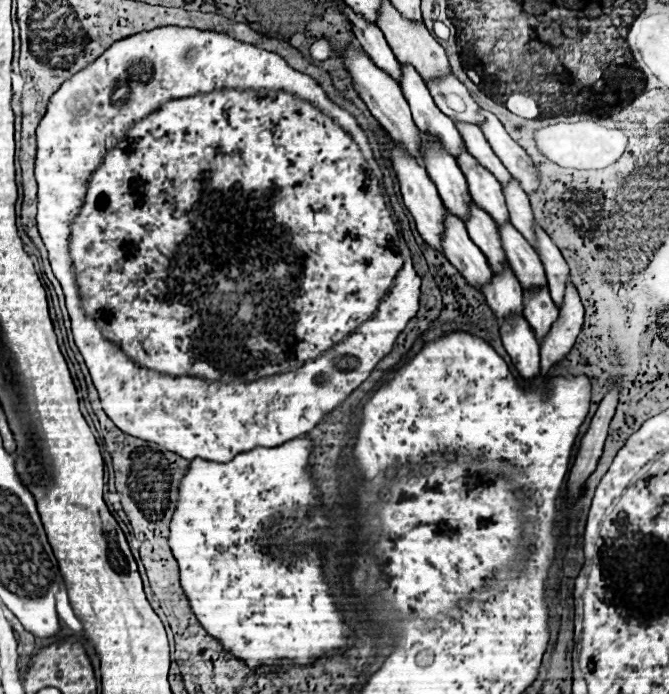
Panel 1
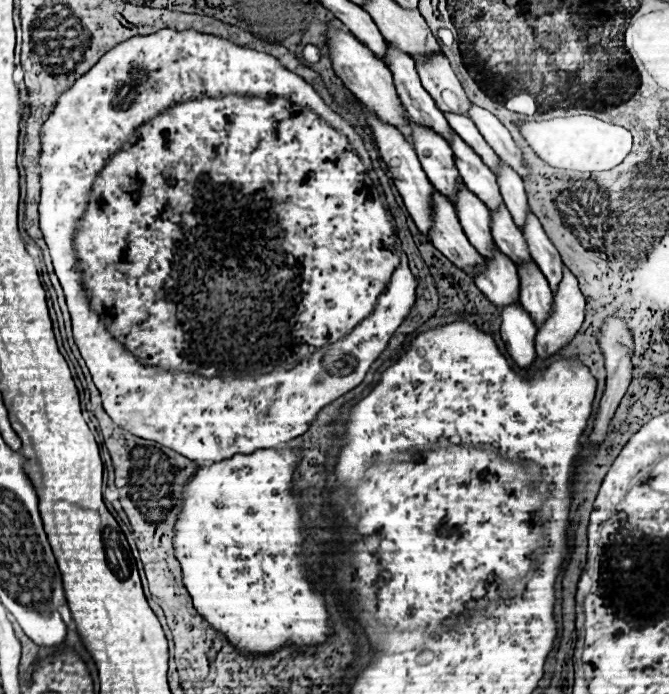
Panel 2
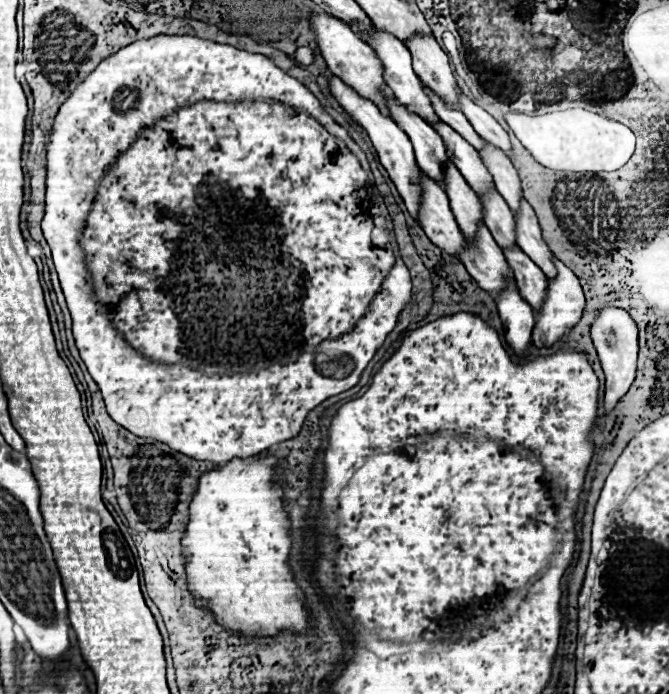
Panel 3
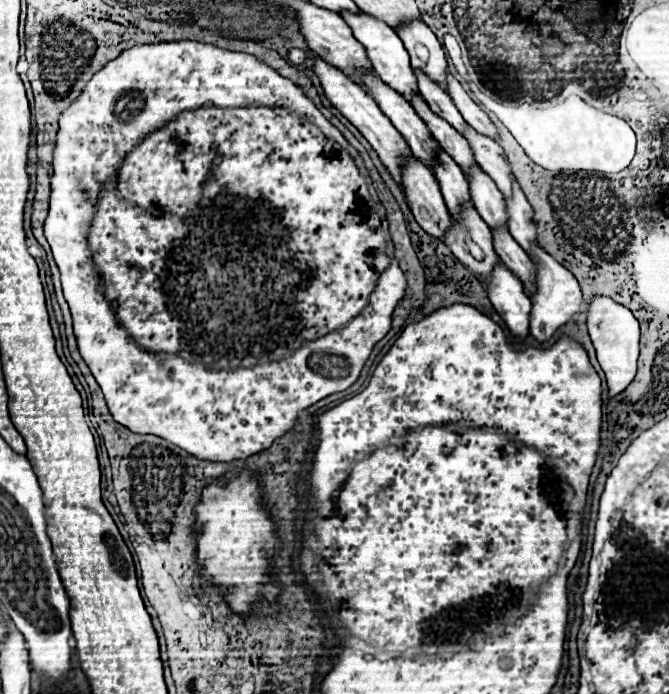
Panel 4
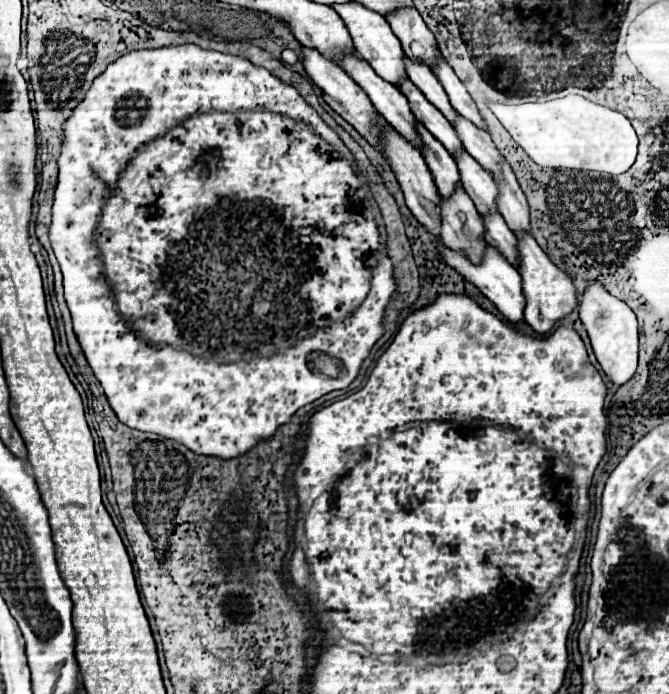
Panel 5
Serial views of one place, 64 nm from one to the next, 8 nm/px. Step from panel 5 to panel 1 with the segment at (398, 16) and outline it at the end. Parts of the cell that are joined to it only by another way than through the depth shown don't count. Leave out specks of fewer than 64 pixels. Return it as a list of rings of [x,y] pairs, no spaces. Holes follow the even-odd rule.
[[[448,74],[444,78],[426,80],[426,86],[436,102],[436,106],[450,118],[462,120],[462,122],[474,122],[480,124],[482,118],[478,118],[480,106],[474,102],[474,98],[468,94],[466,86],[454,76]]]

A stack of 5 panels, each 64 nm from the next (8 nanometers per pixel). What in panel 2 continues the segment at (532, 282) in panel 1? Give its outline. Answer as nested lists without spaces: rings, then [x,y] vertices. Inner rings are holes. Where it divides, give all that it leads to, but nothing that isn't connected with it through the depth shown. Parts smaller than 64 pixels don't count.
[[[504,204],[498,206],[498,210],[492,212],[490,218],[490,232],[494,238],[494,244],[514,262],[518,260],[526,260],[530,258],[528,250],[526,250],[526,242],[522,242],[522,232],[520,228],[514,224],[510,212],[506,210]]]

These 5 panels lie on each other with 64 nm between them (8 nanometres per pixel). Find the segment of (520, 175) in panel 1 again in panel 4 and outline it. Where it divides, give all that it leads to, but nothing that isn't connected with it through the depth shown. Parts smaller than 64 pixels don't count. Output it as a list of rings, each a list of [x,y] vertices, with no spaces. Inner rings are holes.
[[[452,74],[446,76],[446,86],[448,86],[448,94],[450,94],[454,106],[460,110],[462,118],[466,120],[466,124],[474,126],[474,130],[478,130],[482,134],[490,134],[492,138],[496,138],[498,136],[496,126],[490,122],[490,118],[486,116],[486,112],[466,94],[466,90],[462,88],[462,84]]]

